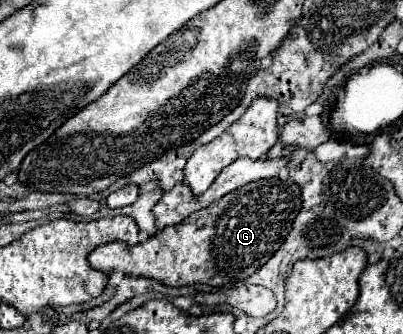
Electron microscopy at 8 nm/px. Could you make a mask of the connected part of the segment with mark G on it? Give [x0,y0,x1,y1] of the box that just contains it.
[88,179,300,287]

